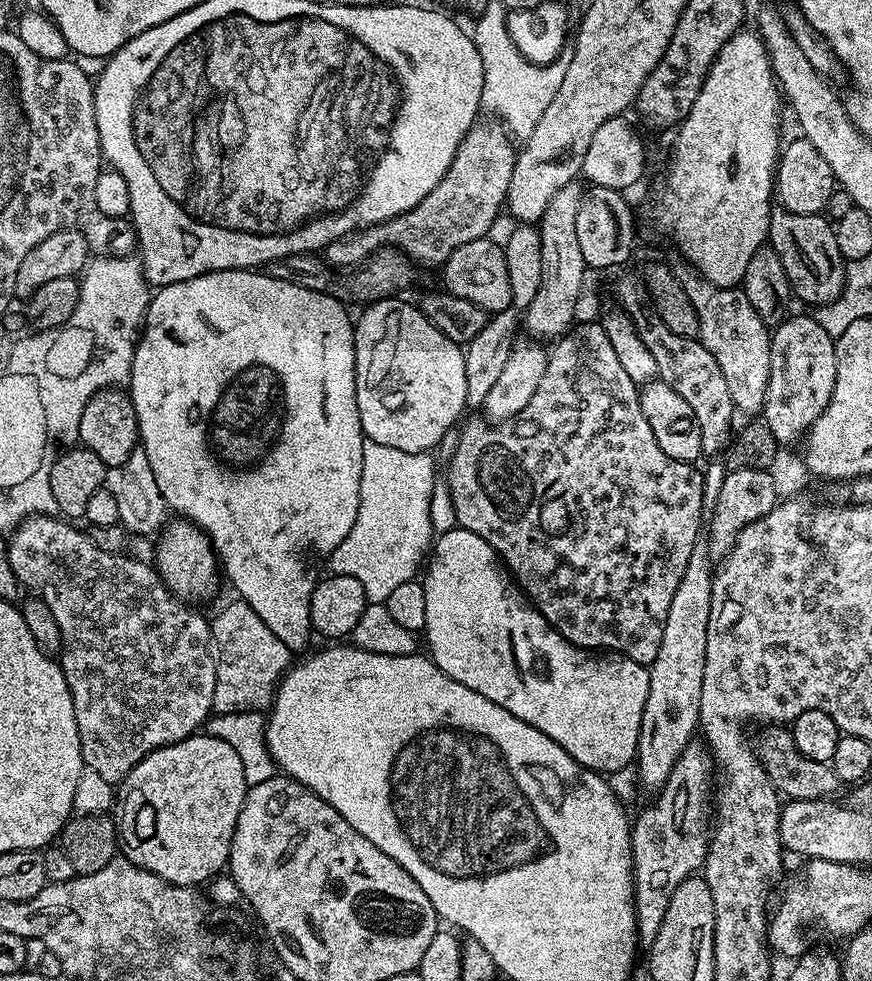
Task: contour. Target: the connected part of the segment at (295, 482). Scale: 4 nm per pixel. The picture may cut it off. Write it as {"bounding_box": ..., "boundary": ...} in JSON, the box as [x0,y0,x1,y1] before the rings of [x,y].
{"bounding_box":[127,268,365,654],"boundary":[[[231,268],[221,272],[207,272],[201,276],[195,276],[182,282],[174,282],[170,286],[159,289],[148,301],[148,311],[144,314],[142,325],[142,335],[136,342],[136,353],[132,359],[132,375],[128,377],[127,387],[130,389],[132,405],[138,418],[138,430],[140,431],[138,440],[144,448],[150,467],[154,472],[155,481],[158,482],[158,489],[165,499],[167,507],[171,509],[177,517],[191,520],[197,524],[203,532],[208,533],[208,539],[212,542],[212,548],[216,551],[219,567],[228,575],[230,583],[236,587],[235,595],[251,606],[255,614],[262,618],[274,632],[278,641],[284,643],[292,654],[303,653],[304,647],[308,644],[308,639],[314,636],[312,619],[310,618],[310,598],[314,594],[318,583],[315,568],[320,563],[327,561],[332,552],[340,545],[342,538],[350,534],[350,526],[354,526],[354,518],[358,518],[358,506],[360,505],[360,487],[362,486],[362,446],[365,442],[365,434],[358,418],[358,402],[356,401],[356,355],[354,354],[354,320],[348,317],[348,312],[332,296],[327,296],[327,291],[306,288],[303,284],[291,284],[285,280],[279,280],[273,276],[265,274],[260,270],[245,270],[243,268]]]}

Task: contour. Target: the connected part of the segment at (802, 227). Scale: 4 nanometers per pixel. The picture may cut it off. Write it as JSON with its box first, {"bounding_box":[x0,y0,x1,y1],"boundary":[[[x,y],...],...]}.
{"bounding_box":[767,206,846,306],"boundary":[[[776,206],[773,207],[770,226],[768,227],[767,243],[782,258],[782,270],[786,270],[786,278],[792,287],[793,297],[804,304],[816,304],[823,306],[832,304],[842,294],[844,289],[844,274],[846,261],[842,250],[838,250],[838,238],[836,229],[831,223],[824,221],[823,215],[814,214],[790,214],[790,210]]]}

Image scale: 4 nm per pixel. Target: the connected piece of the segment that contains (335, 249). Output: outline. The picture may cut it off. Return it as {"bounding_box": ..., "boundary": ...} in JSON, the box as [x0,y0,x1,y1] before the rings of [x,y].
{"bounding_box":[327,123,518,269],"boundary":[[[491,123],[473,124],[466,138],[462,138],[454,162],[450,162],[450,170],[446,170],[442,182],[438,182],[438,186],[434,186],[434,190],[430,190],[414,210],[398,214],[372,228],[359,229],[343,240],[329,244],[327,263],[351,269],[363,264],[377,250],[395,248],[413,261],[425,260],[428,264],[440,266],[449,254],[458,250],[458,246],[485,239],[491,233],[488,231],[500,208],[502,212],[505,207],[518,151],[513,137],[499,123]]]}

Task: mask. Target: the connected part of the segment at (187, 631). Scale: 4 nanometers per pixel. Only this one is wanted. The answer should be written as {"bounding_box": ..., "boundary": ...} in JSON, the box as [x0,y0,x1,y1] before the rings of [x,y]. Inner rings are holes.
{"bounding_box":[8,516,215,782],"boundary":[[[30,516],[19,528],[11,533],[8,540],[8,557],[10,570],[14,570],[16,581],[25,589],[33,588],[35,595],[44,601],[45,606],[54,614],[54,622],[58,622],[58,630],[62,630],[62,651],[58,657],[64,669],[64,677],[70,686],[70,694],[74,702],[74,718],[78,722],[78,738],[84,759],[85,769],[97,771],[111,782],[123,781],[125,776],[142,762],[154,750],[165,748],[168,744],[176,744],[180,740],[193,735],[196,728],[209,719],[213,711],[215,688],[215,662],[211,652],[211,630],[209,617],[195,612],[195,607],[172,595],[172,591],[160,579],[160,573],[155,567],[143,565],[128,554],[117,554],[98,550],[90,539],[87,531],[76,529],[75,523],[56,516]]]}

